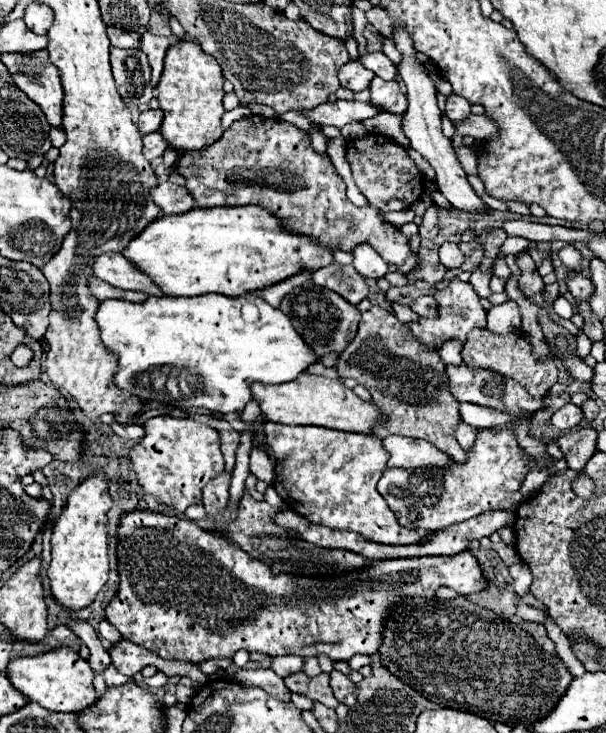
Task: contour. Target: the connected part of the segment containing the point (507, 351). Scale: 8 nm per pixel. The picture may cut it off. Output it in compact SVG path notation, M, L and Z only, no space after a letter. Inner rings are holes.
M476 328L468 334L468 340L462 350L462 358L464 358L466 366L470 366L472 370L484 368L484 370L492 370L492 372L510 376L512 380L522 384L534 398L544 398L548 394L548 390L558 382L558 368L556 368L554 358L552 356L546 356L544 360L534 358L532 344L528 342L524 332L494 334L490 330Z

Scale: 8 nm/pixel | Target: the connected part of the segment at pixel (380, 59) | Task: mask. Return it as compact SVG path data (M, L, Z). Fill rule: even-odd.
M372 52L366 56L360 56L360 62L366 68L374 70L376 76L380 76L384 80L396 80L396 76L398 76L398 66L384 52Z

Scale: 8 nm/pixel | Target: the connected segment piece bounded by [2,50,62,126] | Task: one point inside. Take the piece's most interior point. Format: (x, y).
(34, 74)

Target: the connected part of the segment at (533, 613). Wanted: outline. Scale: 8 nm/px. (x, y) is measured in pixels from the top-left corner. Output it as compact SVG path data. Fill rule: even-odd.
M516 595L517 612L516 615L525 621L538 624L545 624L547 621L554 621L551 617L547 618L542 611L532 608L525 604L519 595Z

